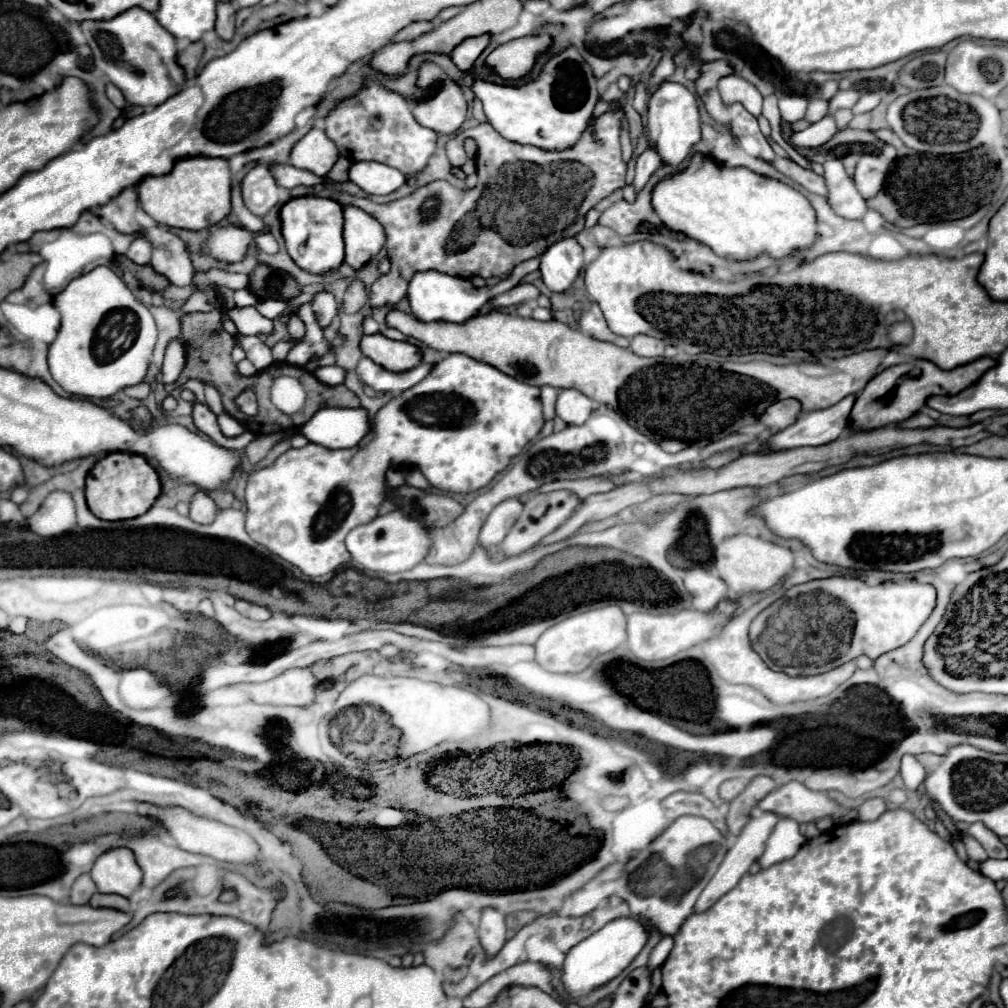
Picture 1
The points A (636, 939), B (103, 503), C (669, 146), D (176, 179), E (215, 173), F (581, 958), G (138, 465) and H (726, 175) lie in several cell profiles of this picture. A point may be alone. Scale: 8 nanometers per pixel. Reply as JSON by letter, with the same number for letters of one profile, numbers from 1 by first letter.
{"A":1,"B":2,"C":3,"D":4,"E":4,"F":1,"G":2,"H":5}

